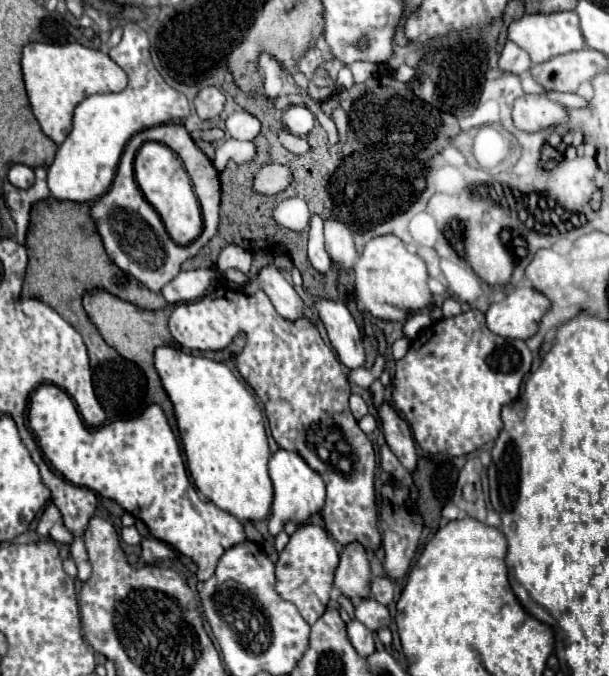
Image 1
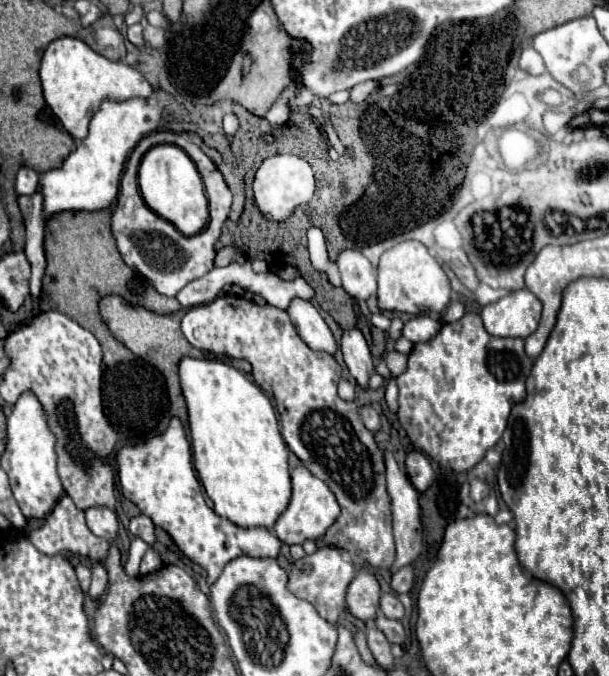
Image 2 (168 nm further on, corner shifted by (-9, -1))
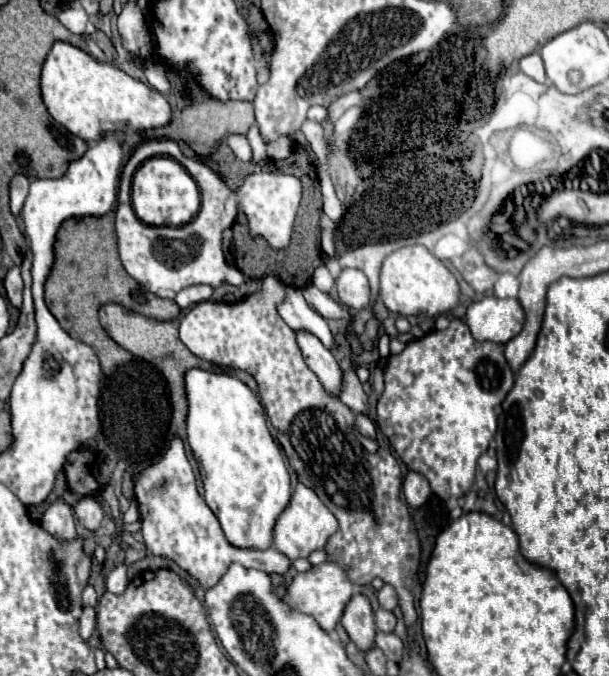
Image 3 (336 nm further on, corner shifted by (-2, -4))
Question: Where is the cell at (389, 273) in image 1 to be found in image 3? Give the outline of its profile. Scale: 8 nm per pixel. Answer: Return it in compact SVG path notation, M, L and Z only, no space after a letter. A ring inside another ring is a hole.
M420 244L398 248L382 262L380 300L394 314L402 314L402 316L424 314L436 318L436 314L440 316L452 310L458 304L458 296L460 296L460 288L454 274Z

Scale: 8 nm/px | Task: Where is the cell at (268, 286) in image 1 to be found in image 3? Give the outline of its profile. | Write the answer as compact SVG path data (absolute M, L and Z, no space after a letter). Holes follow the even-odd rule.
M296 330L296 342L302 350L302 356L304 356L308 368L320 378L326 392L336 396L340 392L340 384L342 384L342 370L340 370L338 362L334 360L332 352L314 334L310 334L306 330Z

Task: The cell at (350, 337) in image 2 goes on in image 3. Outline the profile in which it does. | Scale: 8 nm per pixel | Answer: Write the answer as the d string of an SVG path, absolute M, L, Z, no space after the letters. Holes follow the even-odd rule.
M350 368L344 372L340 400L354 412L354 414L368 414L368 398L362 390L362 382L356 376L356 370Z

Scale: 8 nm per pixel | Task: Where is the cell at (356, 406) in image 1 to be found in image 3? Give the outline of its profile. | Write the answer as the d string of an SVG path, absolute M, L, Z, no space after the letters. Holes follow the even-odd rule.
M356 414L356 428L358 428L358 432L362 436L376 438L376 426L374 426L374 422L366 414Z

